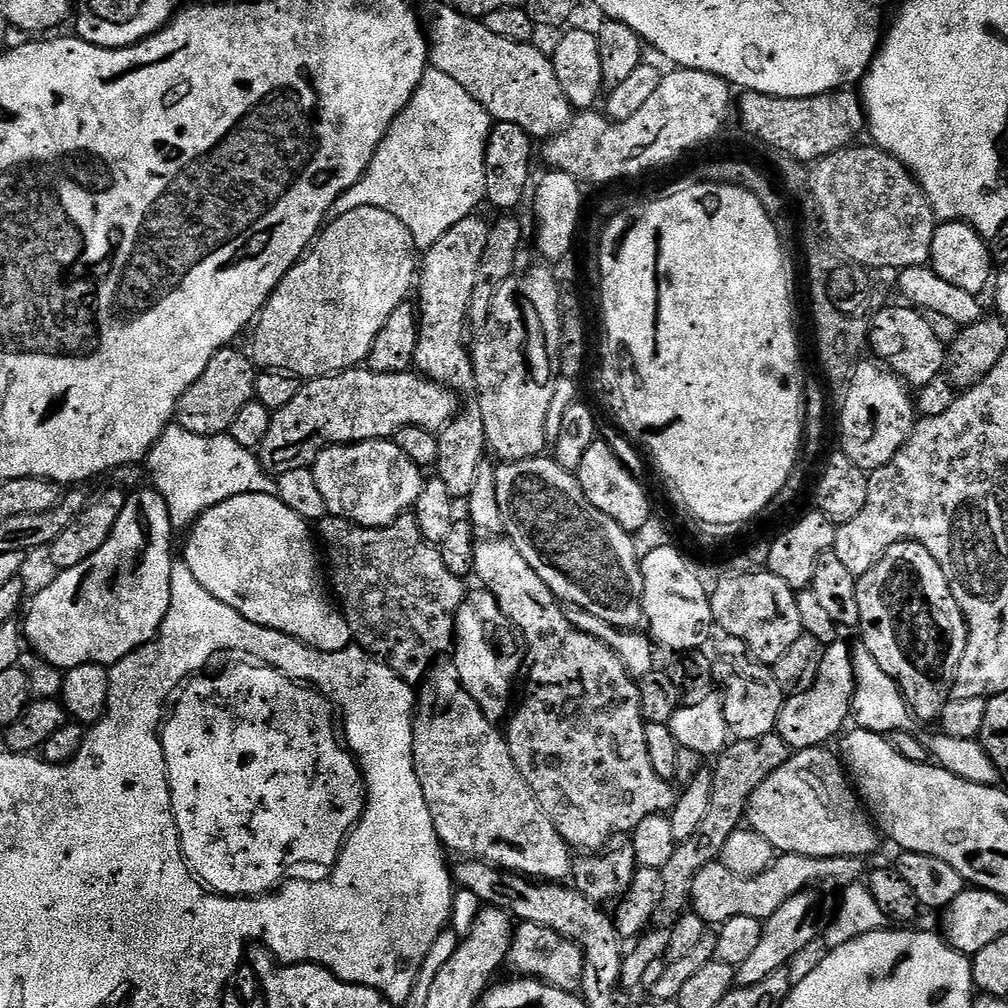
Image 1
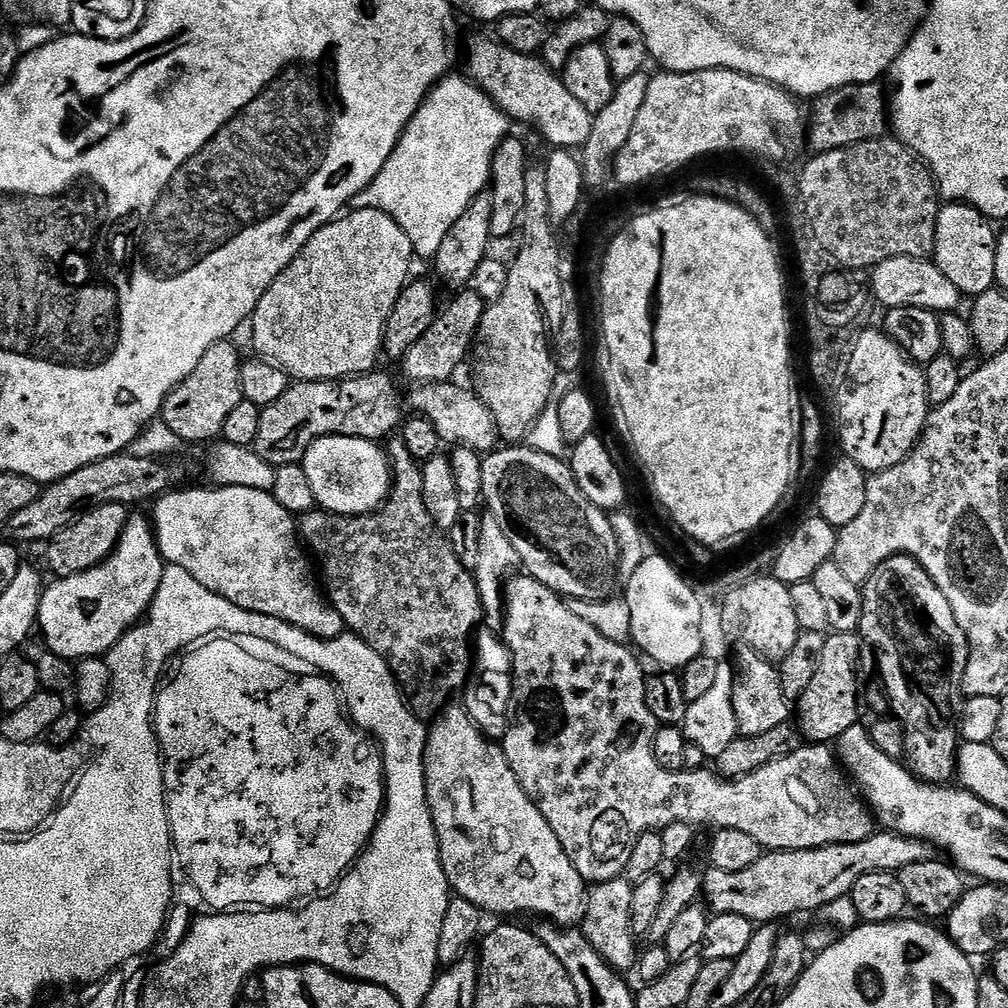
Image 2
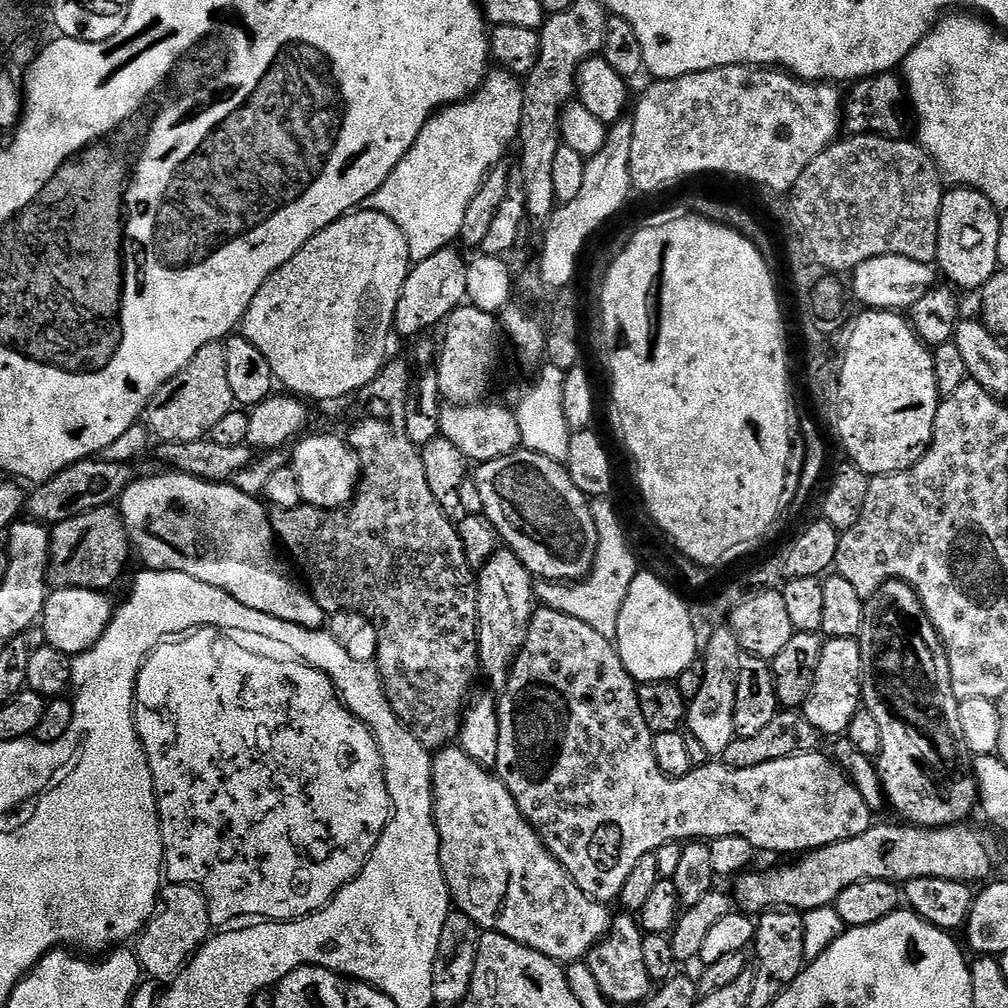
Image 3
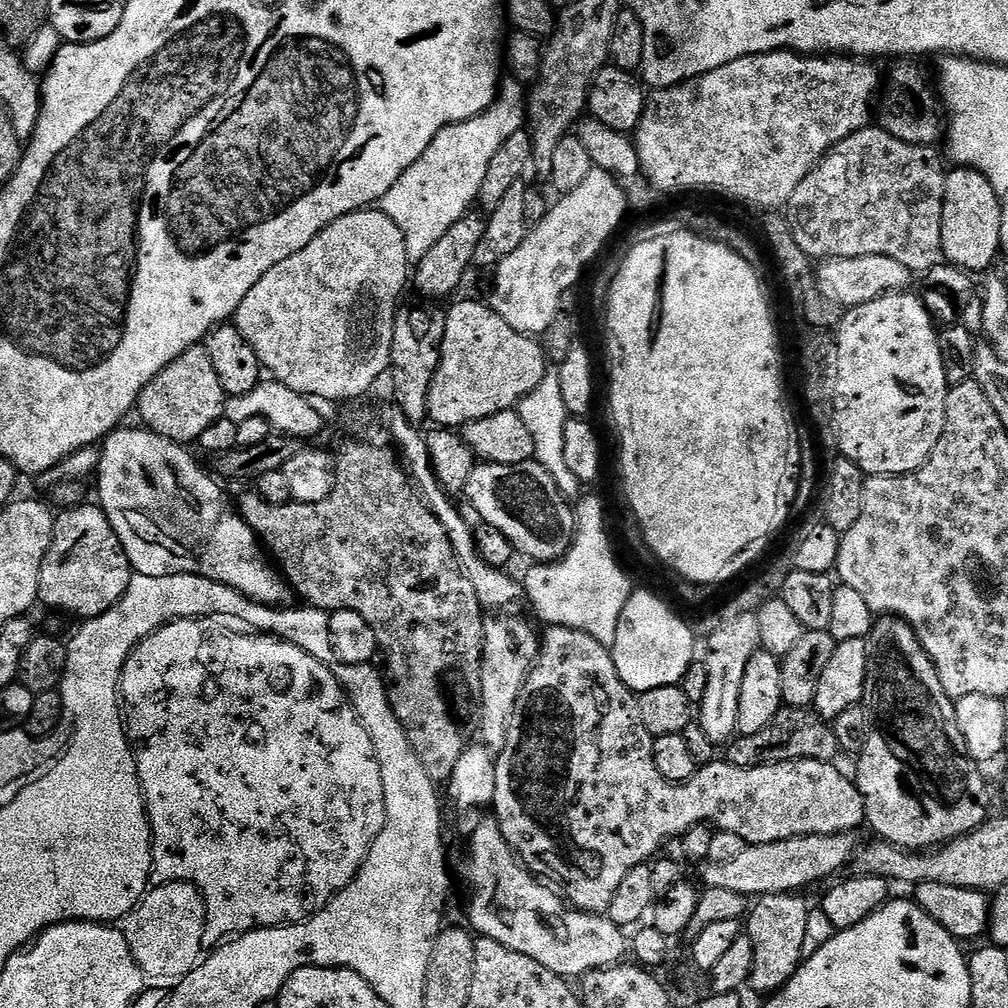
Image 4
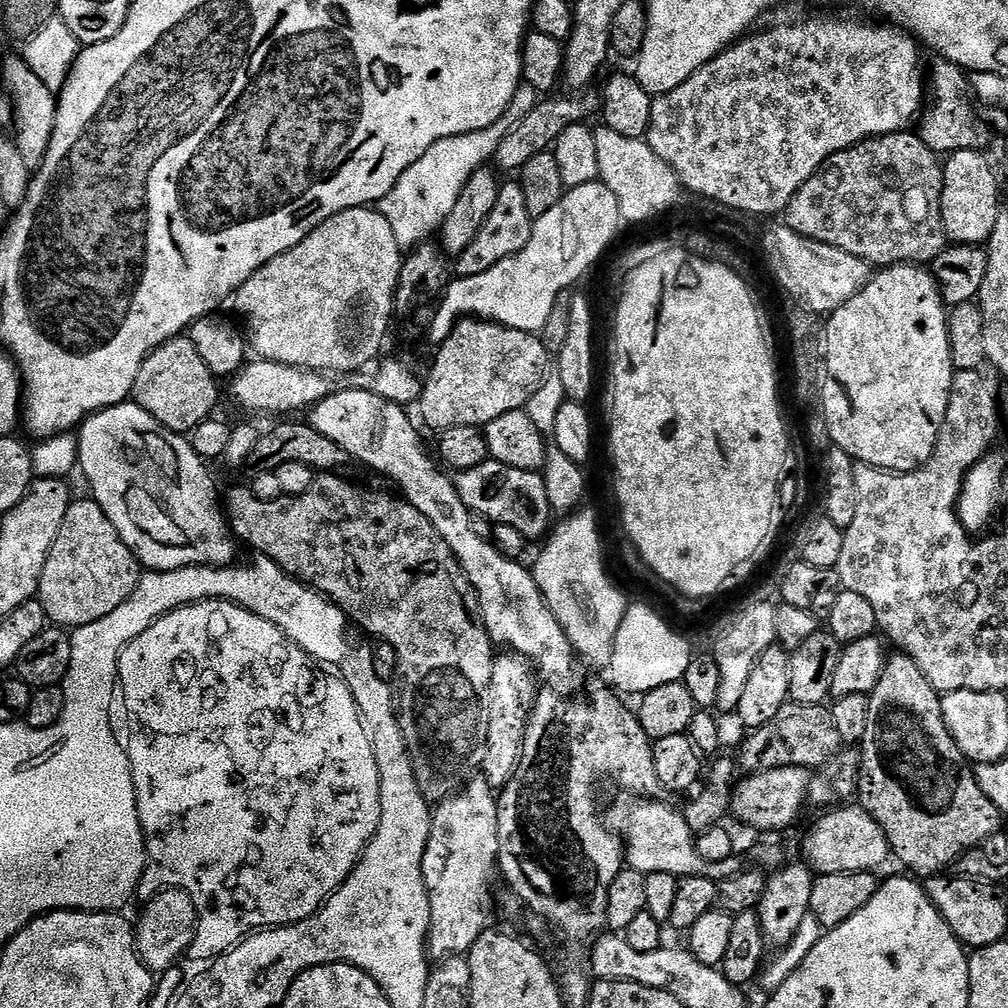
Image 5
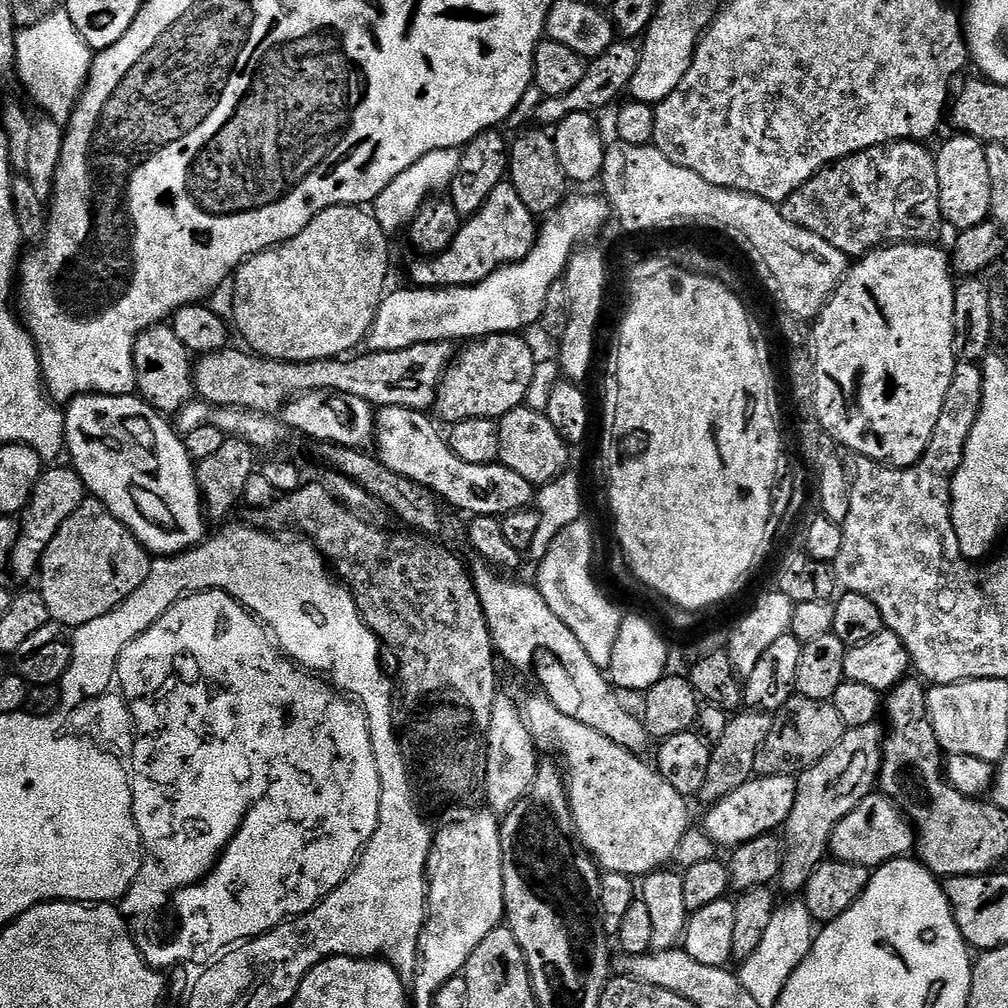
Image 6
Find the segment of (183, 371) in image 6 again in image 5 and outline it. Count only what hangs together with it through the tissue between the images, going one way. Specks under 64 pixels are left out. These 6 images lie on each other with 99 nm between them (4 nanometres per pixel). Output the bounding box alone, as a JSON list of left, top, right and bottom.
[131,334,220,434]

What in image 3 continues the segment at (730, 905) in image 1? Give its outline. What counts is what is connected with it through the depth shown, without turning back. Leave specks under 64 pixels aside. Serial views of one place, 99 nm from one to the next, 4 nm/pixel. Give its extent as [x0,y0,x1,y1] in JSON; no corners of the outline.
[730,822,996,914]

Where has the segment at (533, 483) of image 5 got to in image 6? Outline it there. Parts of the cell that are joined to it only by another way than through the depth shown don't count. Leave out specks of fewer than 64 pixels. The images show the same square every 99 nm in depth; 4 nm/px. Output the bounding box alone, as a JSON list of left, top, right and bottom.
[375,408,534,518]

